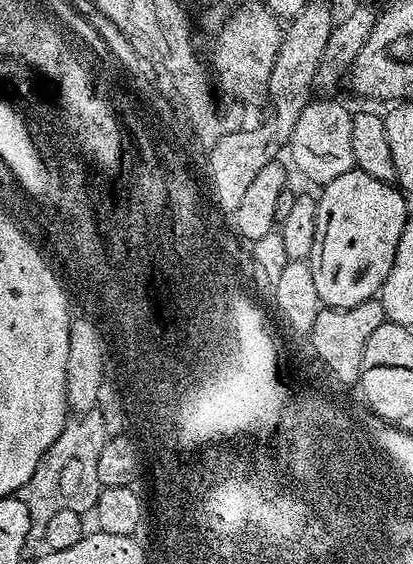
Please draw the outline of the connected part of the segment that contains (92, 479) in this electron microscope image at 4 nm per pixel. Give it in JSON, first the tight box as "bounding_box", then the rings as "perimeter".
{"bounding_box":[16,410,108,542],"perimeter":[[[95,410],[74,419],[67,423],[60,438],[56,438],[56,442],[48,446],[32,478],[28,478],[26,485],[16,494],[17,499],[22,500],[24,506],[28,506],[32,536],[35,541],[38,539],[38,542],[45,541],[46,527],[56,513],[60,510],[89,513],[103,490],[96,474],[96,465],[100,462],[100,454],[104,454],[108,439],[104,418],[101,411]]]}

